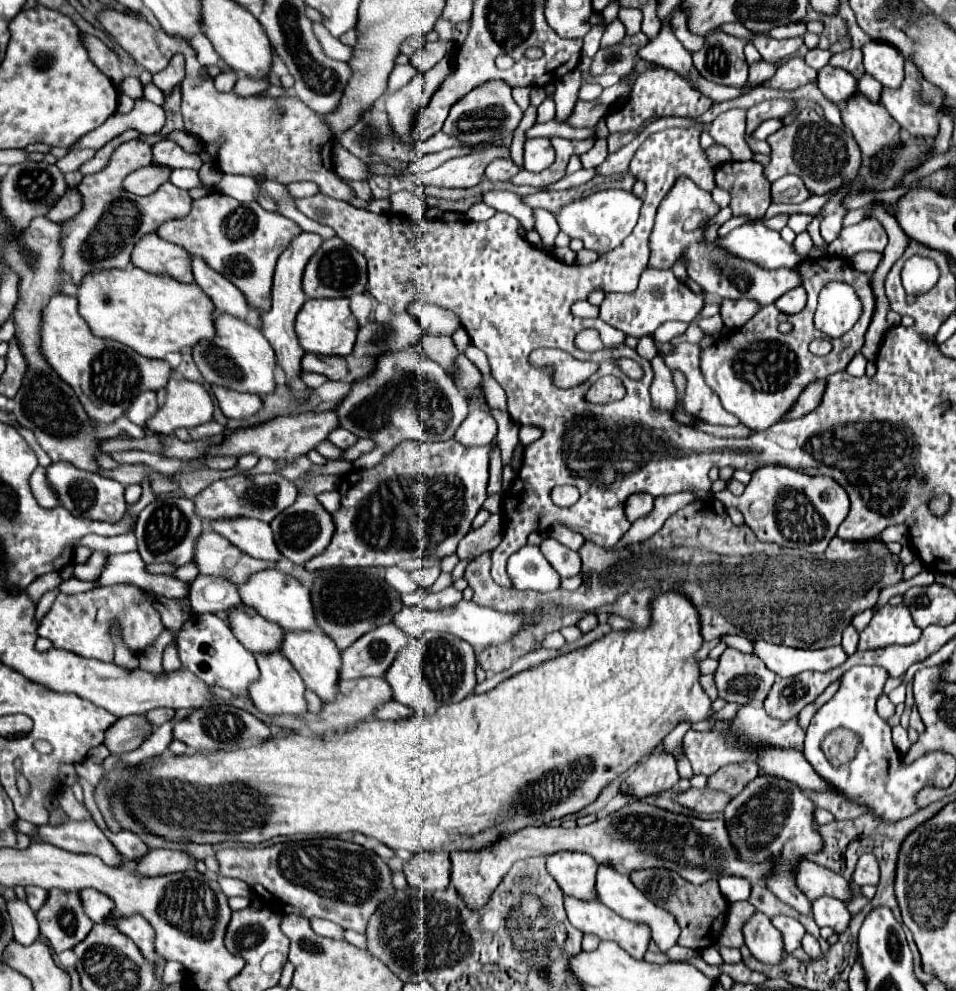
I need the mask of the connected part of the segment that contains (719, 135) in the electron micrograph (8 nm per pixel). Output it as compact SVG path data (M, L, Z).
M727 110L711 122L711 138L733 152L733 160L751 160L753 152L745 142L745 110Z

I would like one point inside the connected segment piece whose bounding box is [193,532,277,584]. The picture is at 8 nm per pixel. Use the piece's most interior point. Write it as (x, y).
(215, 555)

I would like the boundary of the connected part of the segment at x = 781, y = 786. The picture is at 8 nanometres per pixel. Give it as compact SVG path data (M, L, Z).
M761 774L725 806L723 818L739 860L771 862L771 872L763 878L765 886L801 914L811 914L811 902L797 886L795 872L801 860L823 850L823 838L815 826L815 804L805 790L785 778Z

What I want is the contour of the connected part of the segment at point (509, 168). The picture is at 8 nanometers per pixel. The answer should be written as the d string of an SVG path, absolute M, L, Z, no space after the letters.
M497 158L493 160L485 174L491 178L491 180L509 180L513 174L517 174L521 168L511 160L511 158Z

